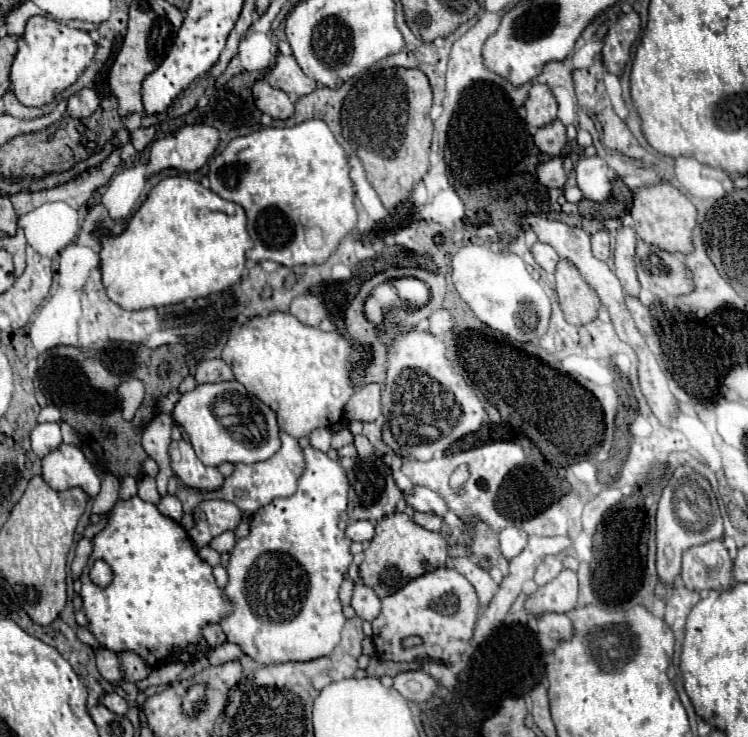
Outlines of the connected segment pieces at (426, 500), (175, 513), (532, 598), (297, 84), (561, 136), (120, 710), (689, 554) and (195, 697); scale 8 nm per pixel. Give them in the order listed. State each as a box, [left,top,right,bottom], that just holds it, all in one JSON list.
[[404,486,448,516],[158,494,182,522],[526,570,578,616],[264,54,318,96],[534,120,566,156],[102,692,128,714],[682,540,732,590],[184,686,204,714]]

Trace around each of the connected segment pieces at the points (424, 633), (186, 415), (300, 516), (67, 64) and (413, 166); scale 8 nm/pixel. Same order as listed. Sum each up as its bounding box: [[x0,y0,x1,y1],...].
[[372,568,478,664],[172,380,280,466],[220,446,352,664],[10,16,96,106],[342,68,432,210]]

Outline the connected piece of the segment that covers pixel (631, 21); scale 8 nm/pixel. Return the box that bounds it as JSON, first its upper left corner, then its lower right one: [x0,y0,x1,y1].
[602,12,640,74]

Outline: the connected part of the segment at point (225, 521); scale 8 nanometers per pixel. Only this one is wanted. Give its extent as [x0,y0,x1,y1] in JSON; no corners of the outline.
[188,500,242,550]

